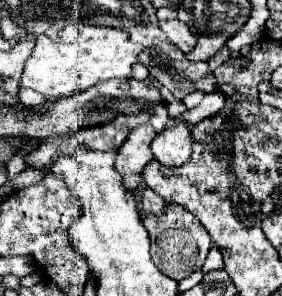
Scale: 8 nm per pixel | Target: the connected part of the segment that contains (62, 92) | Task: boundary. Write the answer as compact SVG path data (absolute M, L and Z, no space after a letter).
M70 24L60 30L58 40L48 36L36 38L36 48L26 60L24 74L20 78L22 88L32 88L44 94L48 100L58 100L72 96L74 92L86 90L100 80L110 78L128 78L130 66L136 62L140 44L130 42L128 34L118 28L88 26L88 24Z

